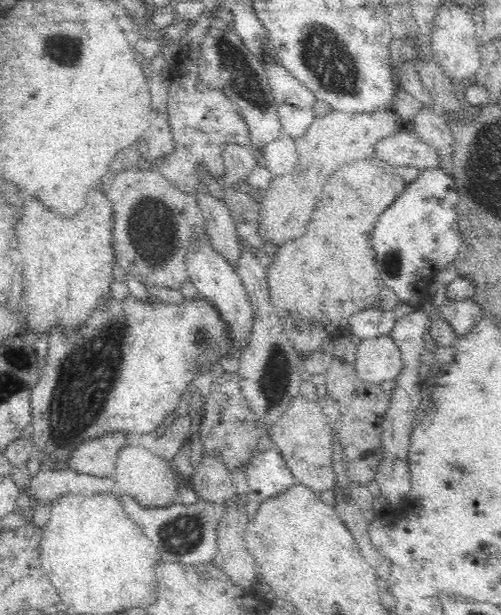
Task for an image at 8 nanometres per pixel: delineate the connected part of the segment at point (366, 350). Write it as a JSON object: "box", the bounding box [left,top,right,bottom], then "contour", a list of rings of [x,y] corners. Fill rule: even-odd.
{"box":[354,335,404,385],"contour":[[[387,335],[361,341],[357,348],[354,367],[361,381],[383,385],[386,381],[394,381],[395,377],[403,372],[404,364],[393,337]]]}

